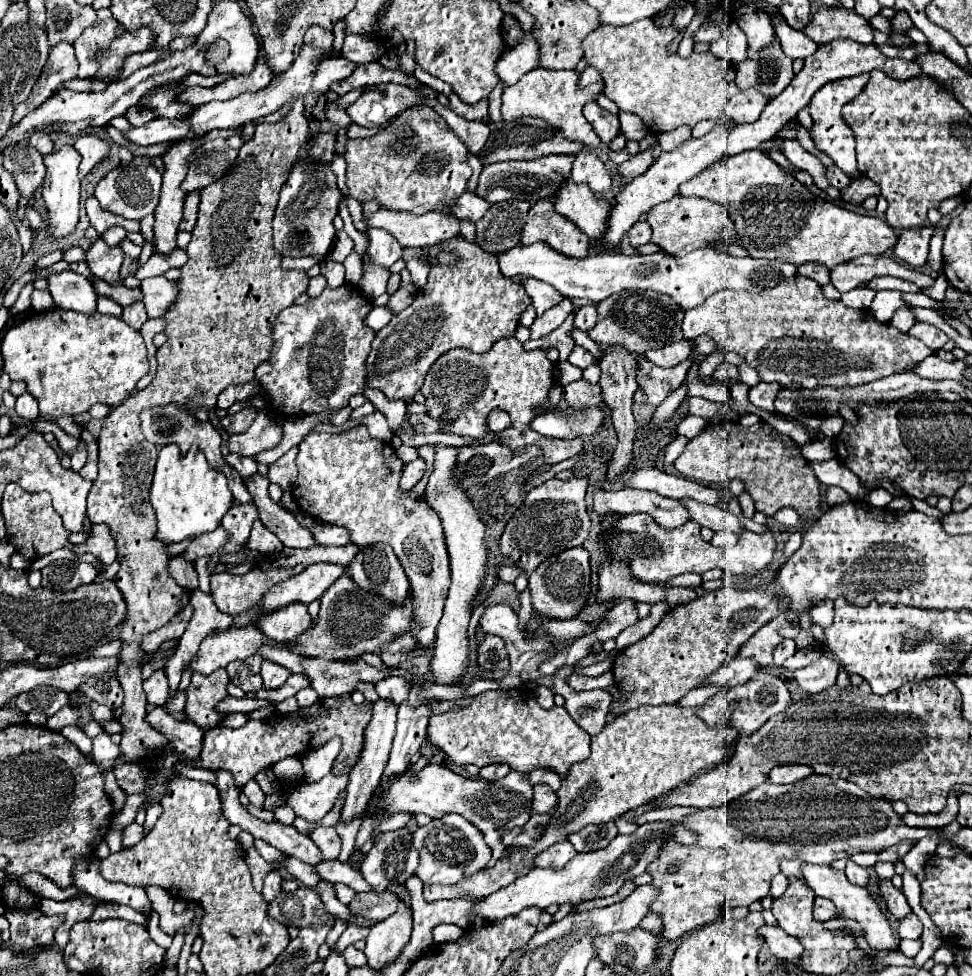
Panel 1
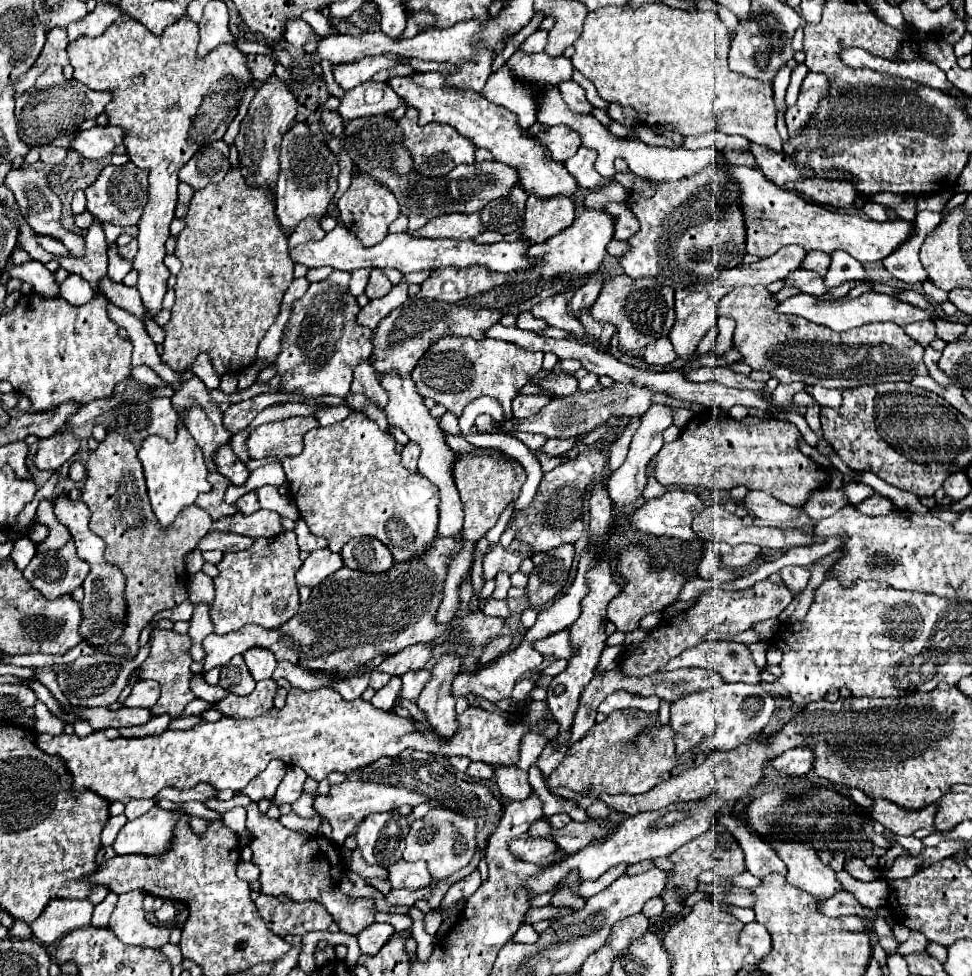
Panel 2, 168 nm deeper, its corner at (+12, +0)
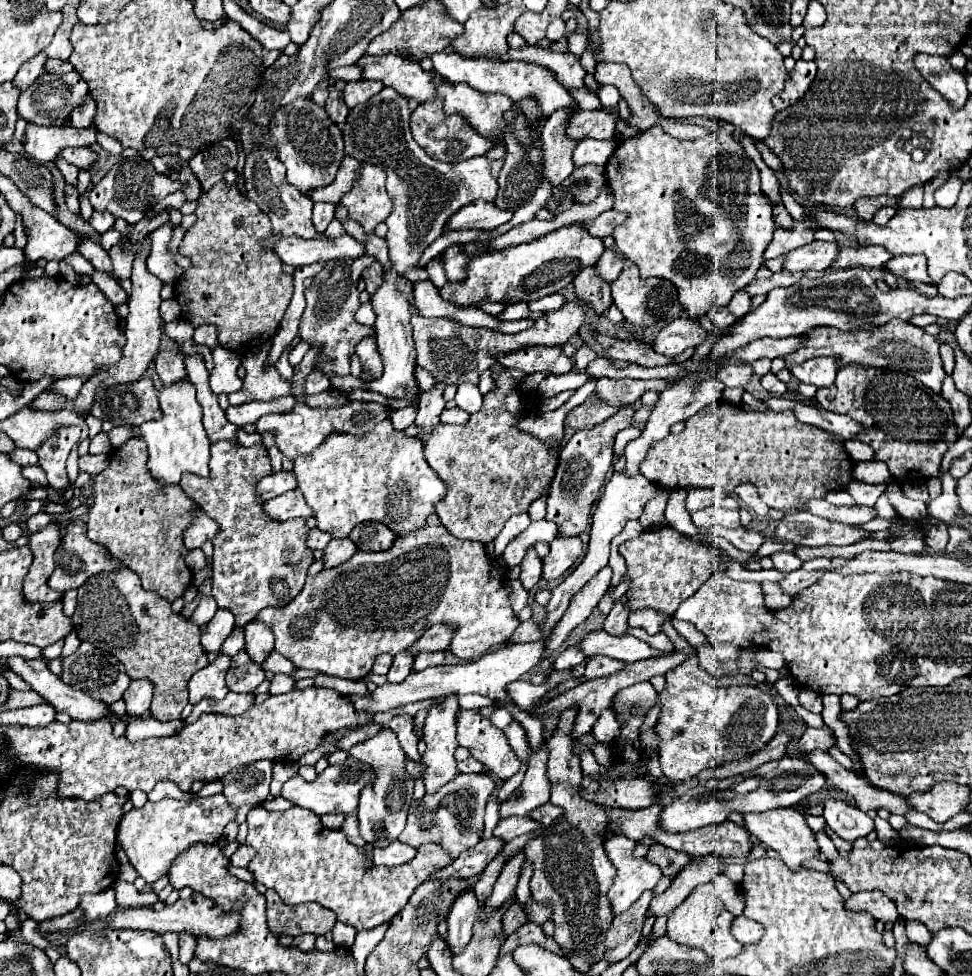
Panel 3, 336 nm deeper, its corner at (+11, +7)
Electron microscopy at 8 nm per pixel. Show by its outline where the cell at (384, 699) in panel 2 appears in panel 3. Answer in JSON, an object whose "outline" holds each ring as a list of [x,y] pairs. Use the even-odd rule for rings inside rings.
{"outline":[[[408,650],[396,654],[394,662],[392,662],[392,668],[386,676],[388,682],[402,682],[412,672],[412,662],[414,662],[414,654],[408,654]]]}

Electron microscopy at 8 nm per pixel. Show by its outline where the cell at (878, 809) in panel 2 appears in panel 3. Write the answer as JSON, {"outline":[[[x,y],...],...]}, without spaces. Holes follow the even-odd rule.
{"outline":[[[808,752],[804,754],[808,762],[812,762],[820,772],[824,772],[842,792],[850,794],[856,800],[856,806],[864,812],[868,810],[878,810],[878,808],[886,808],[892,814],[906,814],[908,802],[904,802],[902,796],[890,794],[890,792],[882,792],[874,786],[870,786],[862,776],[858,776],[852,770],[846,770],[842,764],[838,764],[828,752]]]}

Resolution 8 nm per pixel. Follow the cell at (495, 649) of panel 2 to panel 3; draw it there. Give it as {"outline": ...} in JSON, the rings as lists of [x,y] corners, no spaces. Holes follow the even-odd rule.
{"outline":[[[526,620],[520,622],[520,626],[514,630],[510,642],[536,642],[536,638],[542,638],[544,634],[540,634],[540,624],[534,620]]]}

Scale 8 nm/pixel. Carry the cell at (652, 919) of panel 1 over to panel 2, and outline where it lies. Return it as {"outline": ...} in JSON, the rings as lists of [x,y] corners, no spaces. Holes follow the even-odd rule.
{"outline":[[[661,897],[649,899],[649,901],[645,903],[645,907],[643,907],[643,915],[647,915],[647,917],[655,917],[655,915],[659,915],[659,913],[663,911],[663,907],[665,907],[665,903],[663,903]]]}

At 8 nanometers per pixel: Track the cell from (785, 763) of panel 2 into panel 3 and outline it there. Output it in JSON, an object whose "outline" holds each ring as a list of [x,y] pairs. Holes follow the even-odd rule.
{"outline":[[[806,728],[806,732],[802,734],[800,742],[798,742],[798,748],[802,752],[810,752],[810,750],[830,750],[832,746],[836,744],[836,738],[832,734],[830,728]]]}

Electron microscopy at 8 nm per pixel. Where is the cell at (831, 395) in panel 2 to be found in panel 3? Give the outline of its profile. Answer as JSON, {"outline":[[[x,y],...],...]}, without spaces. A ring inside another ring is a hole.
{"outline":[[[812,358],[806,362],[802,362],[800,366],[790,366],[788,368],[800,382],[806,384],[814,384],[814,386],[830,386],[836,378],[838,366],[836,360],[832,358]]]}

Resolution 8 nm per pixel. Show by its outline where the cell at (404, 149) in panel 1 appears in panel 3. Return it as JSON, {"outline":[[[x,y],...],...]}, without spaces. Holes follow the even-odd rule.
{"outline":[[[432,98],[432,102],[422,102],[412,112],[410,128],[416,142],[428,154],[432,154],[432,158],[438,158],[442,162],[464,162],[474,156],[484,156],[490,148],[494,148],[494,142],[488,142],[488,138],[484,138],[482,134],[476,134],[476,130],[472,130],[472,126],[468,126],[468,122],[460,118],[460,114],[452,114],[452,118],[448,118],[444,114],[440,98]]]}

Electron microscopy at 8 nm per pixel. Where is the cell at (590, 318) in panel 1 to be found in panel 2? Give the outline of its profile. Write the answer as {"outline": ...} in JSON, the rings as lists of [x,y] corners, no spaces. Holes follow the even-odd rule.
{"outline":[[[597,277],[595,281],[591,279],[589,283],[585,283],[583,287],[579,287],[577,291],[575,291],[575,295],[573,295],[573,299],[569,301],[569,307],[571,307],[571,315],[573,317],[579,317],[579,313],[583,311],[583,309],[591,309],[591,305],[595,303],[595,299],[597,299],[597,295],[599,295],[599,291],[601,291],[601,277]]]}

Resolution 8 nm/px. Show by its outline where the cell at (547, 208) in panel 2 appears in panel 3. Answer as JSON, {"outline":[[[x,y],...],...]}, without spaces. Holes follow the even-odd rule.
{"outline":[[[560,110],[560,114],[552,114],[552,118],[544,122],[540,136],[544,150],[544,176],[552,182],[552,198],[546,206],[550,212],[554,212],[558,200],[562,198],[560,182],[566,180],[574,170],[572,152],[578,142],[572,142],[572,138],[568,138],[566,134],[568,118],[572,118],[572,114],[564,114],[564,110]]]}

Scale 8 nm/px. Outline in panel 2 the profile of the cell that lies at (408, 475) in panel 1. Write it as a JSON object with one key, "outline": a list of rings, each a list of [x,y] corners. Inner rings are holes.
{"outline":[[[409,441],[409,445],[405,445],[403,453],[401,453],[401,465],[407,467],[409,471],[417,471],[417,459],[419,459],[419,447],[415,443]]]}

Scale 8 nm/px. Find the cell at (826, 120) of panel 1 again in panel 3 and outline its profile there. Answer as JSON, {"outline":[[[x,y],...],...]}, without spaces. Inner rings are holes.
{"outline":[[[798,60],[794,70],[788,72],[788,76],[786,76],[784,90],[776,98],[772,98],[772,106],[776,110],[782,110],[782,108],[794,104],[798,98],[802,98],[806,94],[814,76],[816,76],[816,64],[806,62],[806,60]]]}

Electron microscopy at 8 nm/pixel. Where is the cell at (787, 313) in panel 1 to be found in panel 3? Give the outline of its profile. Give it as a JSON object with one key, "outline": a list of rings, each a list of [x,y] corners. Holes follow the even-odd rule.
{"outline":[[[892,320],[880,328],[874,330],[834,330],[834,328],[812,328],[806,332],[806,346],[800,348],[798,352],[786,356],[786,366],[790,364],[802,364],[810,360],[812,356],[840,356],[840,366],[846,364],[862,364],[862,366],[878,366],[878,368],[888,368],[888,370],[898,370],[904,372],[916,380],[920,380],[924,386],[934,390],[936,394],[942,392],[942,382],[944,382],[944,368],[940,360],[940,350],[938,342],[934,336],[928,336],[922,328],[916,328],[908,322],[902,320]]]}

